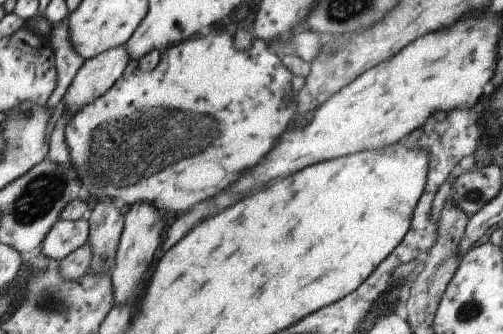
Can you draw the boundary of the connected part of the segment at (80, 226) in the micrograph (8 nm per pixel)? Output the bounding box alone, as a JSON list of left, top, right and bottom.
[40,219,90,262]

